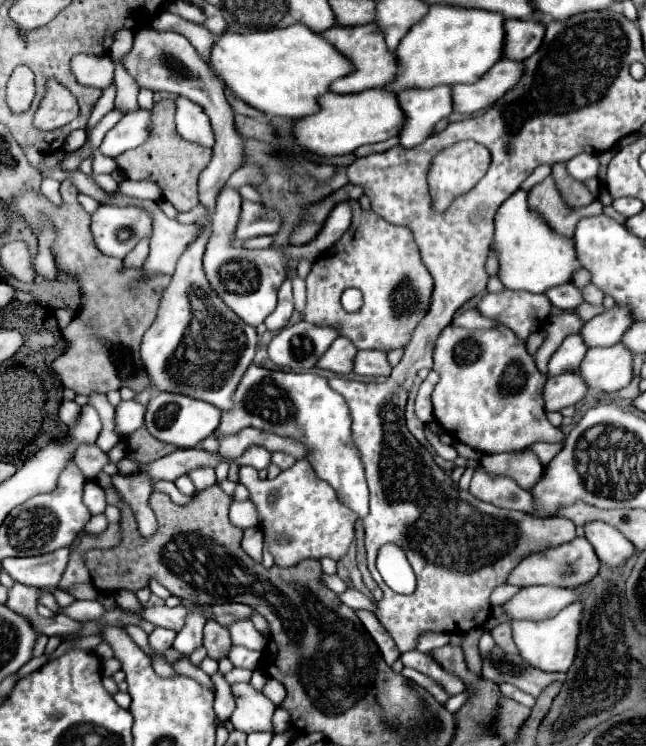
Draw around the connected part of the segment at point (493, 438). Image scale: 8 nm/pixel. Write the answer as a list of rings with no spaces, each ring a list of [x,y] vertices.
[[[478,310],[458,314],[436,340],[434,370],[440,374],[440,382],[432,394],[436,422],[458,442],[468,444],[482,454],[500,454],[522,450],[534,442],[564,440],[560,428],[554,428],[544,412],[542,388],[546,384],[546,376],[538,372],[532,354],[526,350],[526,342],[514,336],[514,332],[504,324],[494,324],[494,320],[482,316]]]

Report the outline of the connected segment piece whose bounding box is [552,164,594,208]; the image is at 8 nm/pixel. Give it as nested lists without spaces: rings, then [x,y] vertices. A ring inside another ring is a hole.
[[[554,164],[552,166],[552,178],[558,184],[558,190],[562,198],[568,202],[568,206],[578,208],[578,206],[588,206],[594,196],[588,192],[588,188],[582,182],[576,182],[568,172],[564,164]]]

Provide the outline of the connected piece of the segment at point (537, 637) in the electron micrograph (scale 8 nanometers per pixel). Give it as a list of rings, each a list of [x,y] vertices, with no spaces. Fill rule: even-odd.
[[[574,602],[560,610],[554,618],[546,620],[510,620],[512,638],[514,644],[520,650],[520,656],[528,660],[534,668],[540,668],[544,672],[566,672],[574,656],[578,652],[578,632],[580,632],[580,620],[582,620],[582,604]]]

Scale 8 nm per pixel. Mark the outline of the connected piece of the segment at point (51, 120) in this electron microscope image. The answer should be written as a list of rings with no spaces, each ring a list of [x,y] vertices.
[[[48,80],[46,86],[46,96],[35,113],[33,125],[51,131],[70,124],[78,116],[78,102],[72,92],[56,80]]]

